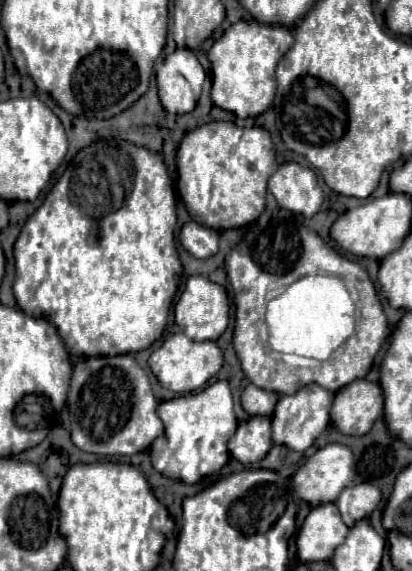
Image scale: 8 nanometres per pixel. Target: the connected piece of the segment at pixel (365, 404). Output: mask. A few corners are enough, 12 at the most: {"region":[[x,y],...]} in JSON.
{"region":[[357,379],[337,391],[331,423],[365,435],[383,415],[377,383]]}

